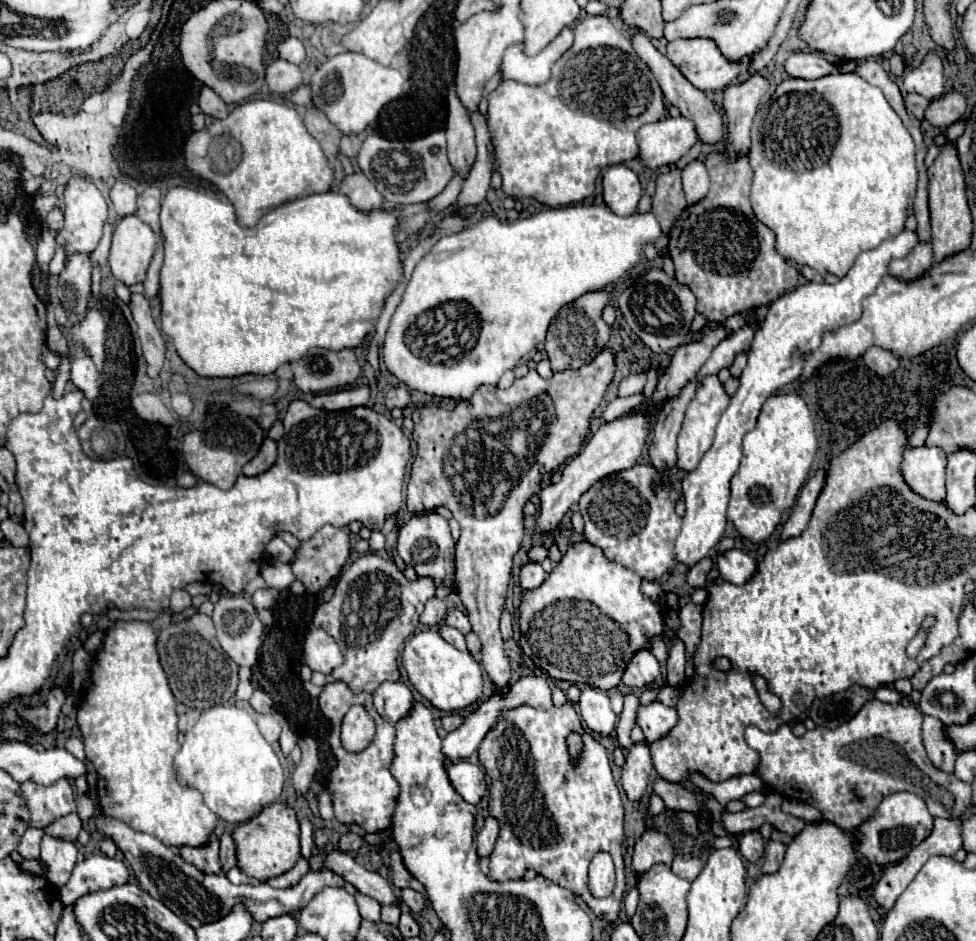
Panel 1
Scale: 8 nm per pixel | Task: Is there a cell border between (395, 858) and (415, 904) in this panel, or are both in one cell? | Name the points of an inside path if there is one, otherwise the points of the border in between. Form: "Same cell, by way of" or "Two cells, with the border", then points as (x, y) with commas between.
Two cells, with the border (400, 889), (412, 888), (412, 890), (416, 890), (416, 892), (420, 892), (420, 894), (426, 896)

